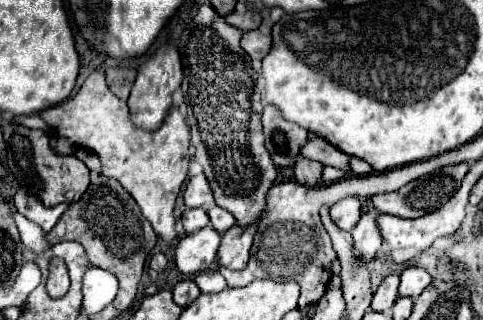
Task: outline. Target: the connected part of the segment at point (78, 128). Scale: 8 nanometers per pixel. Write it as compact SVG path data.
M98 67L82 83L74 97L46 111L40 111L38 115L58 133L58 137L68 139L80 149L96 153L102 163L100 173L104 177L118 179L118 183L134 197L134 201L142 209L142 215L152 223L154 231L164 241L176 239L172 211L182 183L186 181L190 147L190 129L186 117L176 107L170 107L166 119L156 131L144 131L134 127L128 103L118 99L110 91L106 83L106 73L102 67Z

